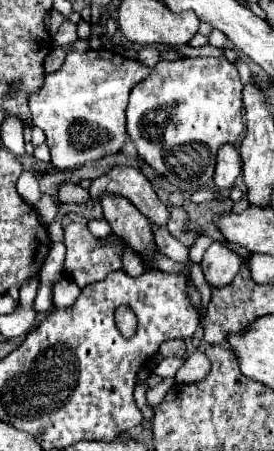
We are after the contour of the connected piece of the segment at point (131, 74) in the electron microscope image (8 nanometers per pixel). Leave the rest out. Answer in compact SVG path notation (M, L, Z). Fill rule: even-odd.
M65 19L55 33L57 47L69 49L65 63L57 73L45 75L43 89L29 97L33 125L41 127L47 135L47 147L55 167L77 167L111 153L119 153L127 137L125 109L129 93L147 77L147 73L151 73L151 67L109 49L75 51L71 49L75 41L77 23Z

